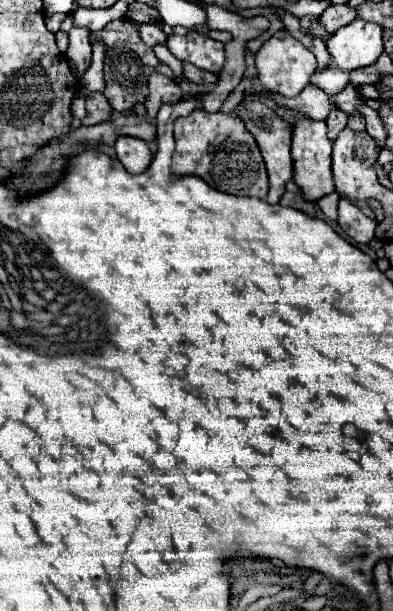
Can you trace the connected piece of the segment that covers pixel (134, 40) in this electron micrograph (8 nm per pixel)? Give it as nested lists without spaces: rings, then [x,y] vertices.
[[[119,19],[119,21],[111,21],[107,27],[103,27],[103,31],[97,31],[91,35],[91,43],[101,41],[107,49],[111,47],[127,47],[131,51],[135,51],[141,61],[149,67],[157,67],[161,61],[155,57],[153,49],[147,47],[141,37],[139,37],[139,23],[131,21],[131,19]]]

